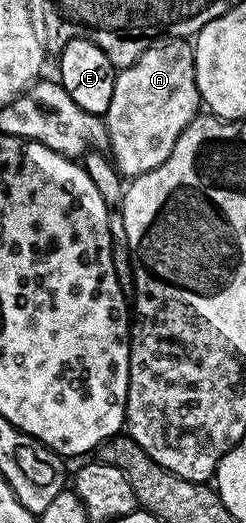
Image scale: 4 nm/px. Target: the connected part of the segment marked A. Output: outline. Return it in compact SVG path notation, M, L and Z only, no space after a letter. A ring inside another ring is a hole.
M171 39L163 41L157 45L153 45L152 47L148 47L148 51L144 51L144 55L140 55L140 59L136 59L136 63L132 63L127 69L117 70L114 78L114 86L112 87L112 103L108 103L108 111L104 115L104 120L106 123L106 134L110 140L108 153L123 178L133 179L140 175L144 175L148 171L152 171L156 167L160 167L160 163L164 163L164 159L168 159L168 155L172 155L172 147L176 147L176 139L180 139L180 135L184 131L184 127L188 127L188 123L192 123L192 119L199 116L201 105L202 97L199 95L198 88L196 87L194 46L189 40Z

